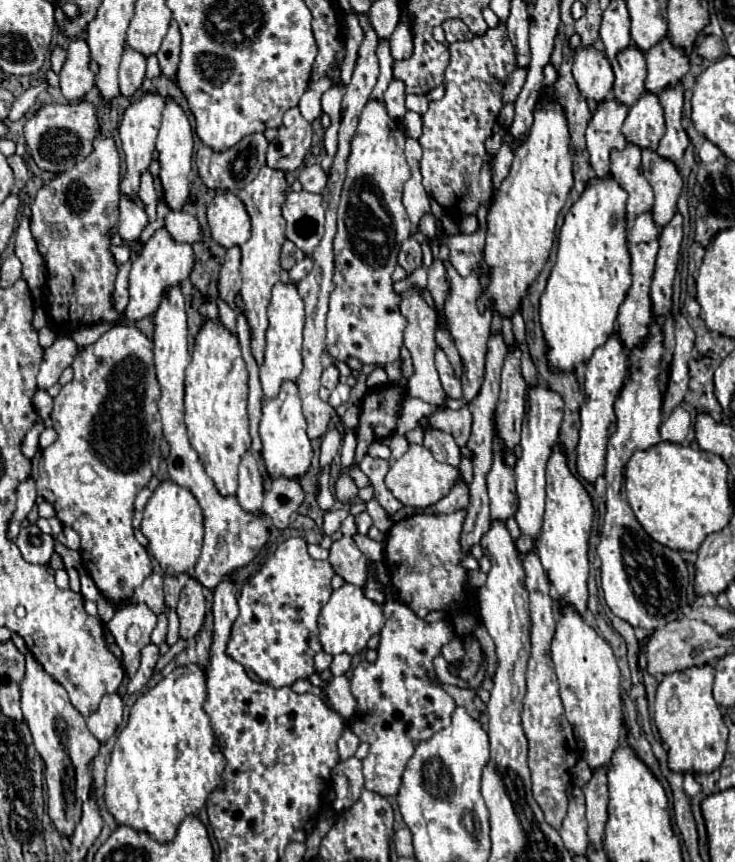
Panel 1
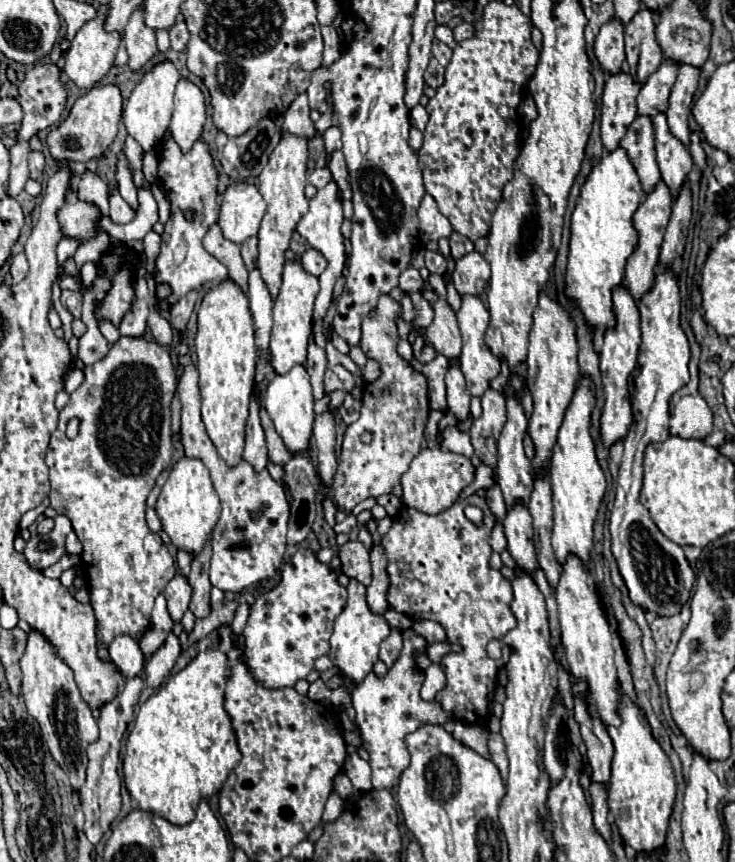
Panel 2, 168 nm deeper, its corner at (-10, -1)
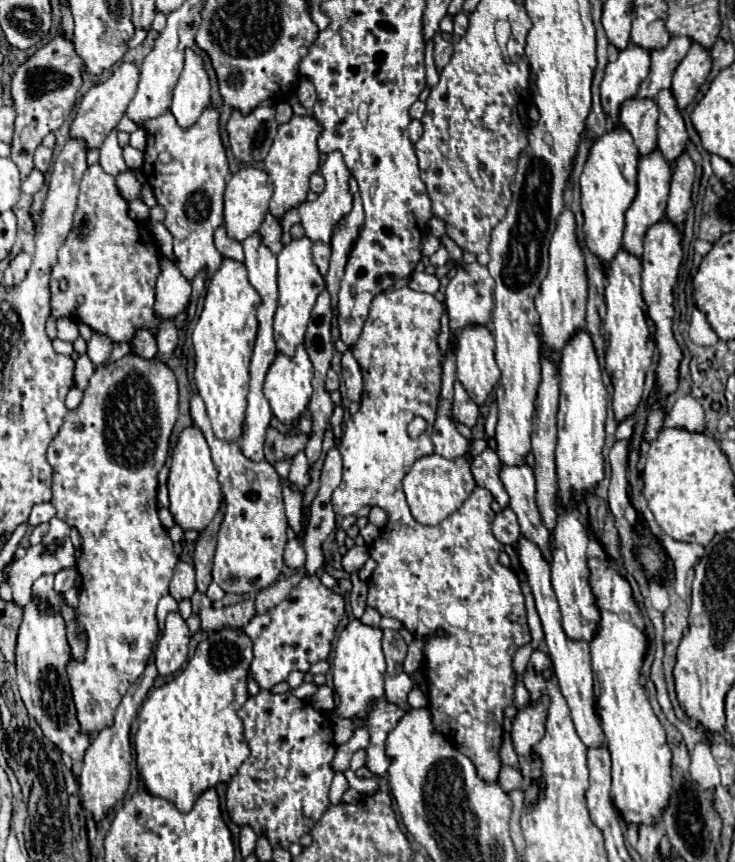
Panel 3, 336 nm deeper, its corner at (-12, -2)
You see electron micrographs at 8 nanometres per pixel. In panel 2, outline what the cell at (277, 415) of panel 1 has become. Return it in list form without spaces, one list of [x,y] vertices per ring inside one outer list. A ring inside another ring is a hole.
[[[296,364],[290,372],[282,376],[274,376],[268,382],[268,388],[264,392],[264,408],[270,414],[276,432],[282,436],[286,448],[290,452],[302,452],[308,448],[308,440],[312,436],[312,426],[314,426],[314,396],[312,396],[312,386],[310,386],[310,376],[302,364]]]

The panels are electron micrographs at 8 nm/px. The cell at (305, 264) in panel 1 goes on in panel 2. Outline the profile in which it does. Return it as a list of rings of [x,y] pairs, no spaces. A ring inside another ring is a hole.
[[[308,248],[308,250],[302,254],[302,266],[304,266],[306,272],[310,272],[310,274],[314,274],[314,276],[320,276],[320,274],[324,272],[324,268],[326,268],[326,258],[324,258],[318,250]]]

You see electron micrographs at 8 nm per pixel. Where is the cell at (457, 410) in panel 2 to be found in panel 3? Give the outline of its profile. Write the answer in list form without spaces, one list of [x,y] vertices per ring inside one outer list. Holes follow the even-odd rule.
[[[460,381],[454,383],[454,401],[452,401],[452,411],[454,411],[454,417],[468,425],[468,427],[474,427],[476,419],[478,419],[478,405],[468,397],[464,385]]]

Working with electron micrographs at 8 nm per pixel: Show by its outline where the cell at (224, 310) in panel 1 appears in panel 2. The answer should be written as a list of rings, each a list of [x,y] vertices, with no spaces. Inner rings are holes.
[[[170,130],[162,136],[158,148],[158,186],[166,192],[170,200],[170,218],[164,224],[162,234],[162,250],[156,260],[156,280],[172,286],[170,302],[178,302],[190,290],[198,290],[206,282],[222,282],[228,278],[228,270],[222,262],[218,262],[212,254],[208,254],[202,246],[202,238],[208,228],[218,222],[220,206],[218,206],[218,172],[214,168],[210,146],[204,140],[198,140],[190,152],[182,152],[178,144],[172,140]]]

